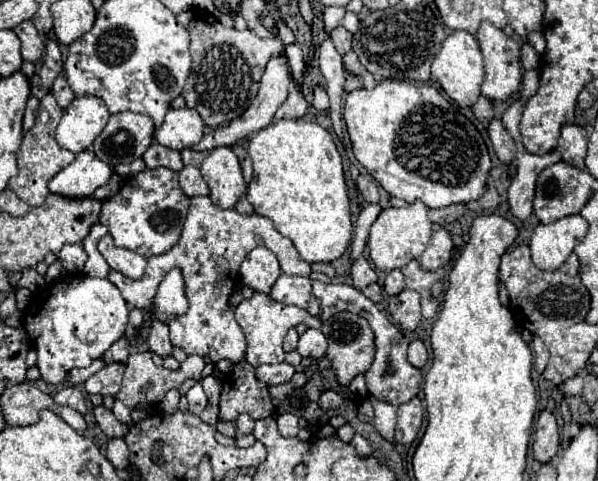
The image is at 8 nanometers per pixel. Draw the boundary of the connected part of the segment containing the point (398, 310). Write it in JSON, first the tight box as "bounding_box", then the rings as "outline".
{"bounding_box":[388,290,422,330],"outline":[[[402,290],[388,298],[388,312],[402,330],[414,330],[422,322],[420,314],[420,294],[414,290]]]}

